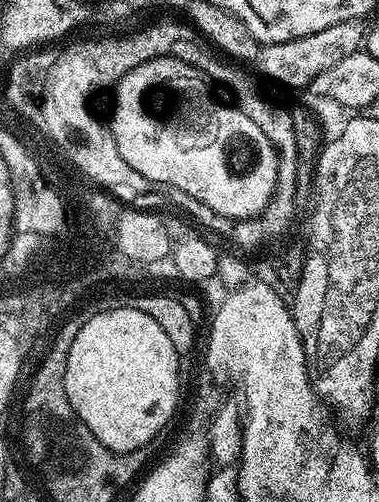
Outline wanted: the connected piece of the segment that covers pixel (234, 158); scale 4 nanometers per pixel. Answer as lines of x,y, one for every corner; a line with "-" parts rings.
161,54
155,56
152,60
147,60
141,64
136,64
128,70
128,73
121,78
115,86
114,95
116,95
116,109
112,112
112,120
110,116
110,127
114,138
118,142
118,150
122,154
122,158
126,158
126,162
130,162
130,166
134,166
134,170
138,170
138,174
142,174
148,180
152,180
157,186
167,186
177,188
178,190
186,190
186,194
190,194
190,198
197,205
205,204
212,212
217,212
217,217
226,220
235,220
237,222
247,221
249,218
255,218
267,209
272,196
275,194
276,183
278,182
278,158
274,146
270,142
270,138
266,138
266,134
262,134
262,130
255,125
242,112
242,110
232,102
223,104
218,97
212,93
213,85
202,71
186,62
176,60
171,54

